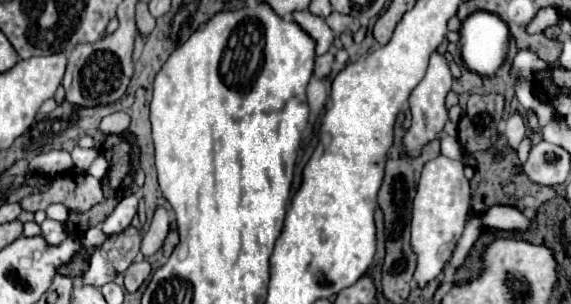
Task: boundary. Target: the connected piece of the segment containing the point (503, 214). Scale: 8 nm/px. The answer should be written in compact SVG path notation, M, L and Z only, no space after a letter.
M492 206L482 216L482 222L484 226L498 228L498 230L526 230L528 228L528 218L512 206Z

